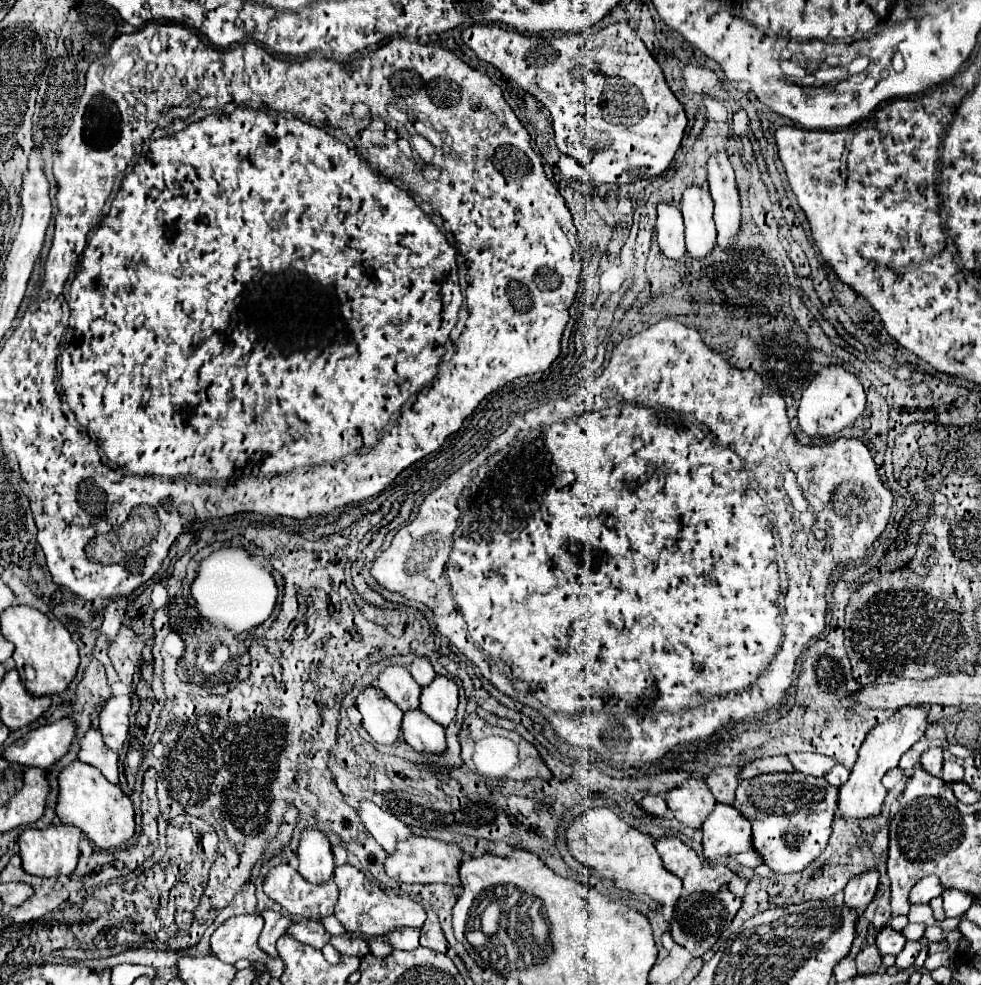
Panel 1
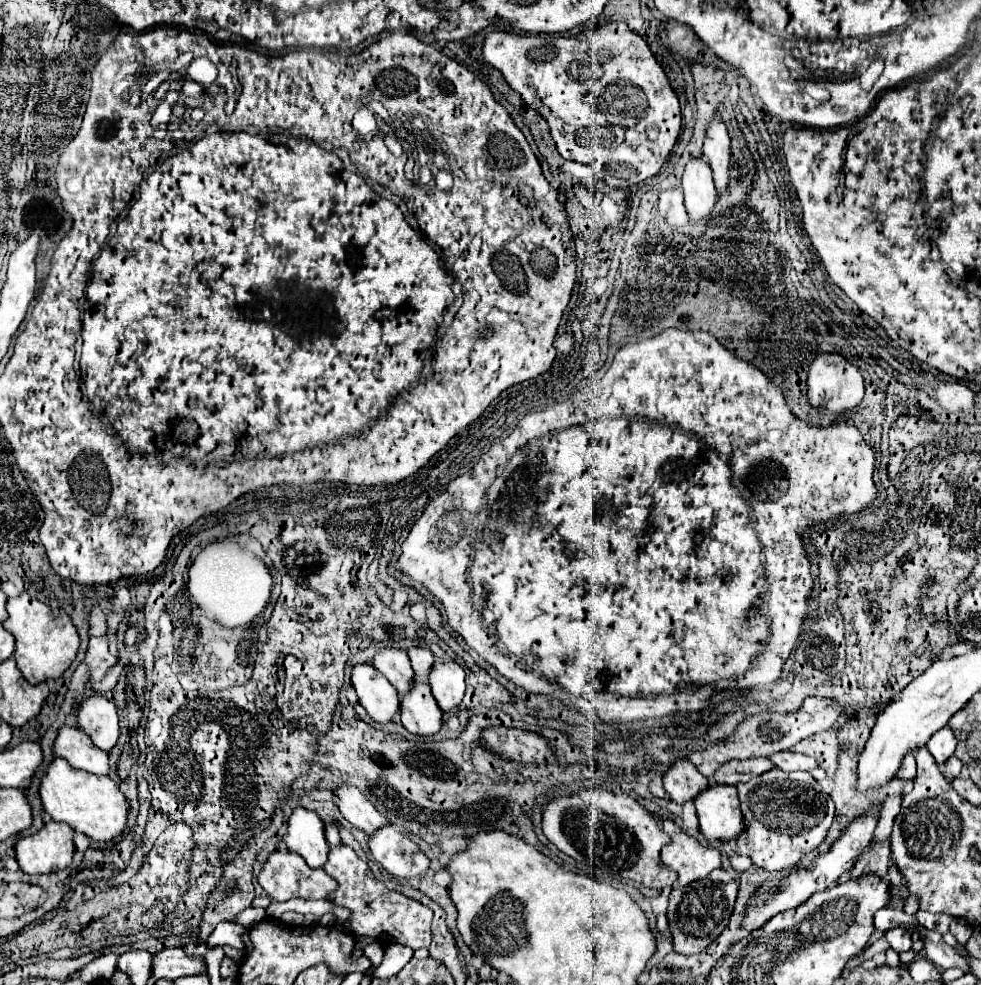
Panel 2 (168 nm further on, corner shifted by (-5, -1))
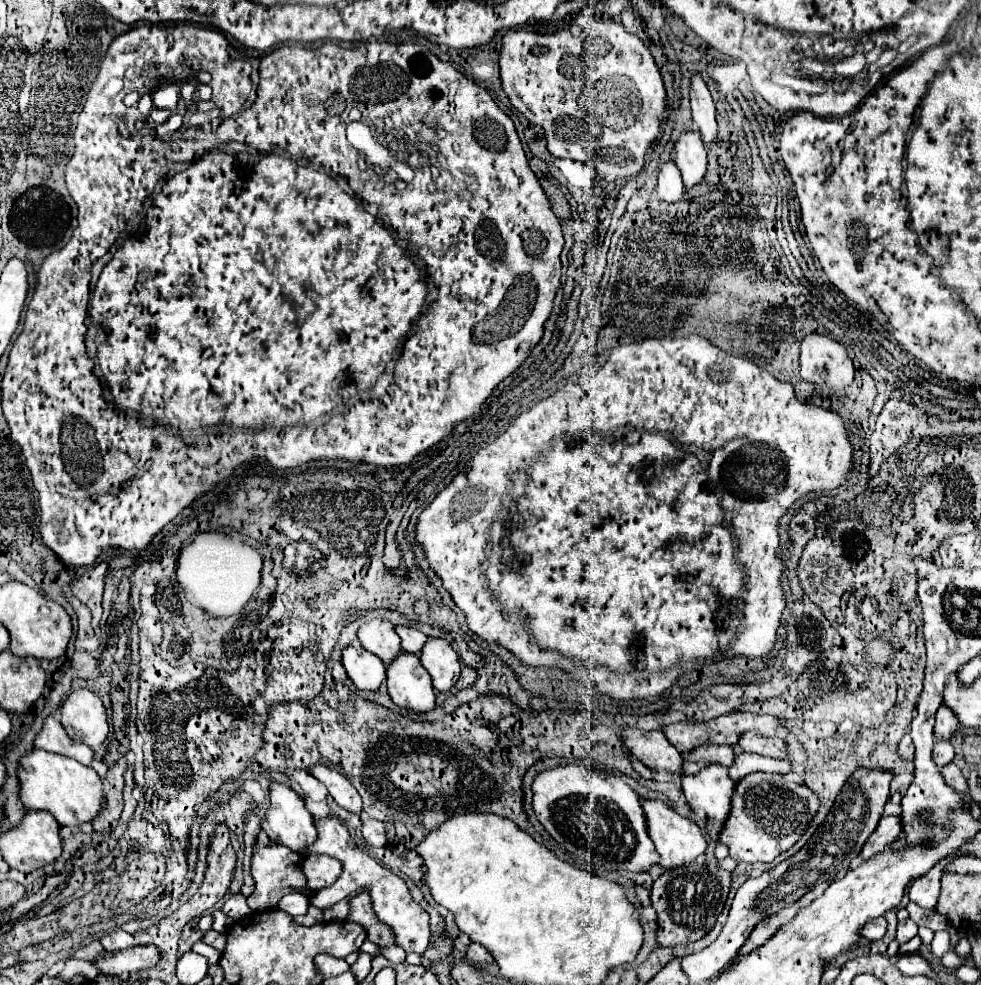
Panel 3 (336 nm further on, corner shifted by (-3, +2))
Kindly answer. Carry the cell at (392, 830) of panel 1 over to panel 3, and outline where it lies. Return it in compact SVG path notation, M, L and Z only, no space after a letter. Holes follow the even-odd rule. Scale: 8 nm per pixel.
M316 764L312 766L310 774L314 778L318 778L320 782L324 782L324 786L328 788L330 796L336 800L336 804L352 814L360 814L362 812L362 798L358 794L358 790L352 786L352 782L342 776L340 772L324 766L324 764Z

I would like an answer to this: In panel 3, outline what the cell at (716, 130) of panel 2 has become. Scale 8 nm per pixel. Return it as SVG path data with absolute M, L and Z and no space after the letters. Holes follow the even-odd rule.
M698 74L690 86L690 104L692 104L692 118L698 126L704 144L710 144L718 138L718 122L716 122L716 108L704 78Z

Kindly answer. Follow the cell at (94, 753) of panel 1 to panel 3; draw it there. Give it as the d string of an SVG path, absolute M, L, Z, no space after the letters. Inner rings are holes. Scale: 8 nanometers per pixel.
M54 716L46 718L42 732L34 740L34 746L42 748L42 750L48 750L48 752L56 752L56 754L68 756L68 758L74 758L74 760L78 760L84 766L90 766L92 758L94 758L92 748L88 748L86 744L80 744L80 742L72 740L66 734L64 726Z

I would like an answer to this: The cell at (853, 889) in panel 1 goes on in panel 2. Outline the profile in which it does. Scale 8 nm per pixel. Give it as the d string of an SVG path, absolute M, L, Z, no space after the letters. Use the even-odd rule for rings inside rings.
M880 841L872 843L866 853L862 853L852 867L852 877L860 877L866 873L874 873L878 877L886 877L890 865L890 841Z

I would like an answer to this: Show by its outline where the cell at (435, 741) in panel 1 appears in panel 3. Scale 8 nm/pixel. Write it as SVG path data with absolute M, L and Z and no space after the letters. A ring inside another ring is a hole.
M402 652L400 658L396 658L396 664L388 666L386 676L388 694L398 708L414 714L426 714L434 710L434 686L418 656Z

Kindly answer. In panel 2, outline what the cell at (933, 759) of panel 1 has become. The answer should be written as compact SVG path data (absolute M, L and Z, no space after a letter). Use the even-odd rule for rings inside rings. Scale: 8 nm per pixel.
M946 725L946 727L942 727L940 731L936 731L932 737L930 737L930 741L928 741L928 749L930 749L930 753L932 753L932 757L936 759L936 763L938 765L944 765L946 763L946 759L954 753L954 749L956 749L956 735L954 735L954 731L952 731L952 727L950 725Z

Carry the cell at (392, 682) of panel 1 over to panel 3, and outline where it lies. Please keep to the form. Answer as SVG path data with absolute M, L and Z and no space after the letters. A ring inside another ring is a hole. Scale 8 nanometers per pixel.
M374 618L374 620L366 622L358 630L358 638L360 638L362 646L368 652L372 652L374 656L378 656L386 666L392 664L402 654L400 636L396 634L394 626L386 620Z

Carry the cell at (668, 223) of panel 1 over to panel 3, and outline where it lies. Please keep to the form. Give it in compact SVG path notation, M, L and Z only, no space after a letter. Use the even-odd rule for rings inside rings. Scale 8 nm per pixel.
M666 162L662 164L660 168L660 174L658 174L658 196L668 202L668 204L674 204L674 202L680 202L682 200L682 176L680 176L680 170L676 168L674 162Z

